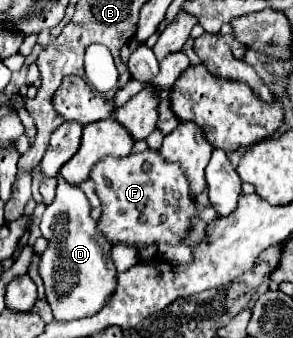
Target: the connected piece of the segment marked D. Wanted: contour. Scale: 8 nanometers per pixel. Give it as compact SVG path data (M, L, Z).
M60 176L56 178L56 196L46 206L40 224L42 236L50 240L48 250L40 256L40 276L44 280L54 320L72 322L92 316L100 310L100 306L104 306L104 300L108 300L116 288L116 268L110 260L112 246L104 242L104 234L96 230L96 220L90 218L90 204L86 196L78 186L68 184Z

